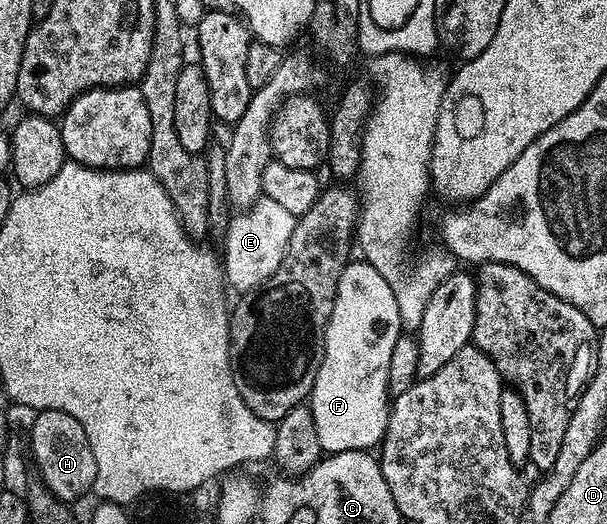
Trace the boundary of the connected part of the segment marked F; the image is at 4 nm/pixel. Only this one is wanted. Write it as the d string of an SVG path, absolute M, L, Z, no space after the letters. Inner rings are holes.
M364 259L351 260L336 287L324 355L308 398L323 454L353 449L370 451L381 442L388 427L392 401L392 347L396 347L396 339L403 333L400 311L396 311L396 295L388 279Z

